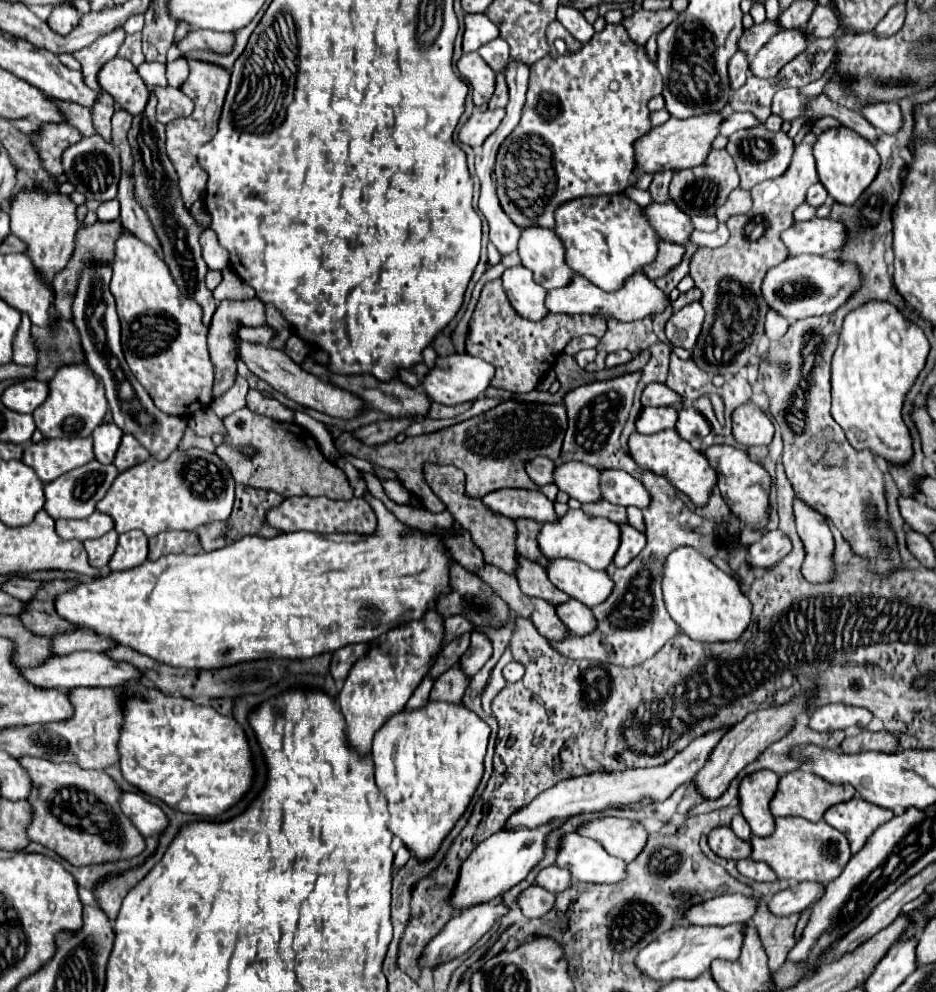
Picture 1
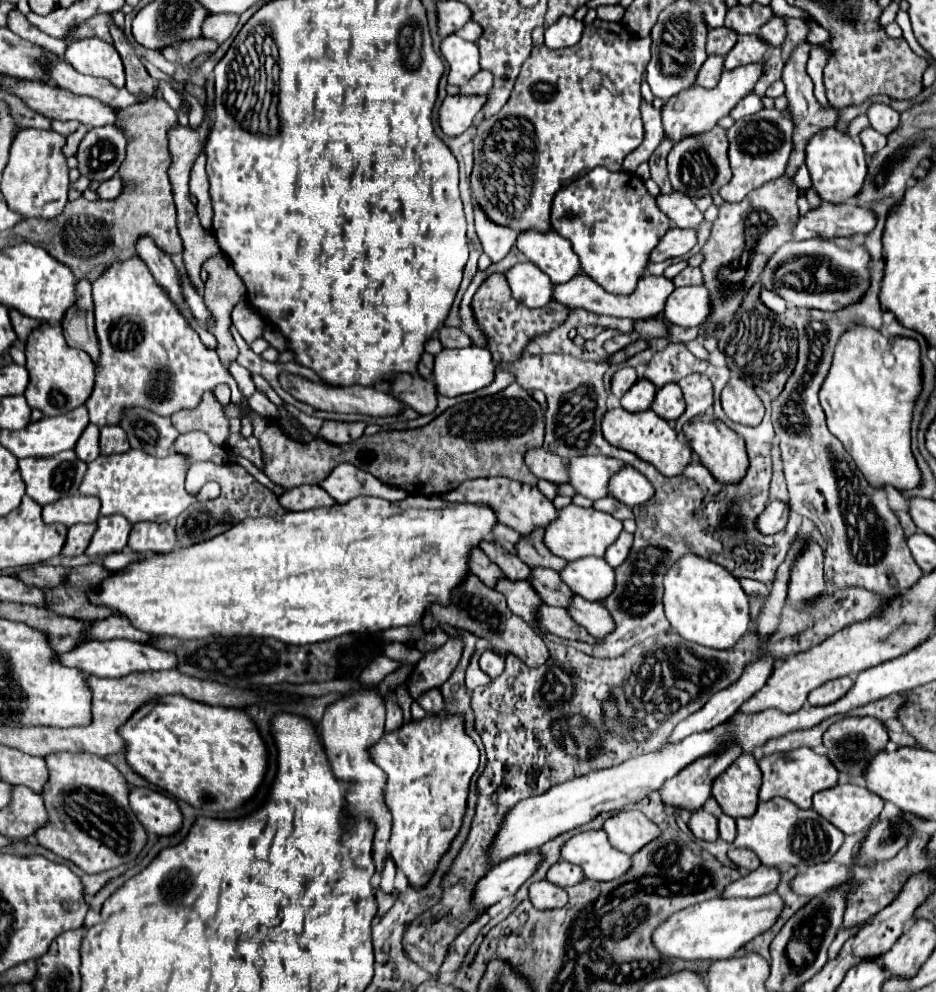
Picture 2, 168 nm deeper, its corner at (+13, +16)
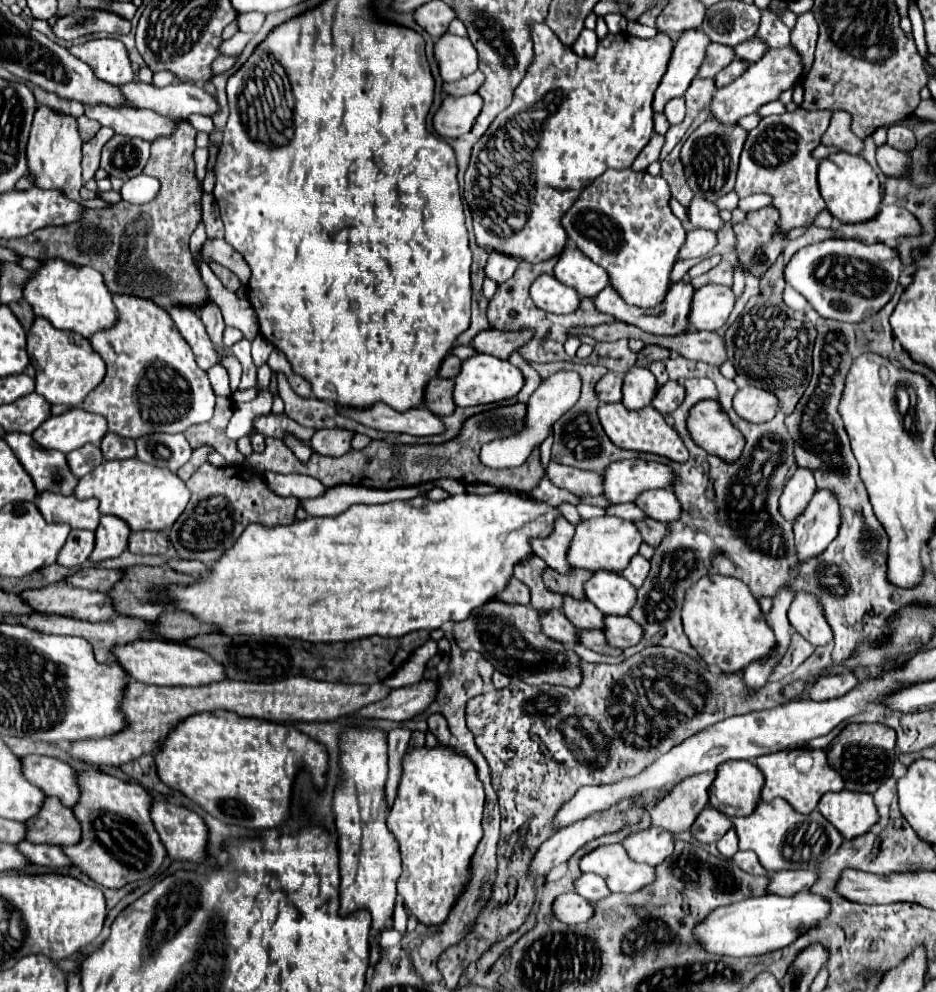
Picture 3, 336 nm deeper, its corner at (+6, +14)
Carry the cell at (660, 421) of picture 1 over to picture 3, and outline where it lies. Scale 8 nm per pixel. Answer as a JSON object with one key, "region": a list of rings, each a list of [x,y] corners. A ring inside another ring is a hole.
{"region":[[[633,366],[623,378],[623,404],[629,410],[639,410],[651,404],[653,394],[657,392],[655,376],[647,368]]]}

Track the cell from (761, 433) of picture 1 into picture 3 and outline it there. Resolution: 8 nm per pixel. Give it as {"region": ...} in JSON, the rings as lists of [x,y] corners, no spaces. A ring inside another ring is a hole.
{"region":[[[745,386],[735,394],[733,408],[741,418],[759,424],[759,422],[767,422],[775,416],[775,412],[779,408],[779,400],[775,398],[775,394],[771,394],[763,388]]]}

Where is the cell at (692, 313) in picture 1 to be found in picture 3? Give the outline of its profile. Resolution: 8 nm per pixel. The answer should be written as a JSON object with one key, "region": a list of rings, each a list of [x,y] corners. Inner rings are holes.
{"region":[[[705,284],[695,292],[691,304],[691,326],[695,330],[719,330],[735,306],[735,294],[723,284]]]}

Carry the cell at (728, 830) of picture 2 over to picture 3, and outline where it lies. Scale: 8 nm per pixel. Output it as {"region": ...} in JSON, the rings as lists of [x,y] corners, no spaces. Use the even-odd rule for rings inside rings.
{"region":[[[729,830],[719,842],[717,842],[717,850],[725,856],[725,858],[731,858],[739,848],[737,848],[737,836],[735,836],[735,830]]]}

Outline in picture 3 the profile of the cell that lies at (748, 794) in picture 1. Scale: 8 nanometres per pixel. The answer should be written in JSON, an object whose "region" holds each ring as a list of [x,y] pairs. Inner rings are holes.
{"region":[[[731,760],[717,766],[717,776],[709,788],[709,804],[729,818],[749,816],[765,784],[763,774],[749,760]]]}

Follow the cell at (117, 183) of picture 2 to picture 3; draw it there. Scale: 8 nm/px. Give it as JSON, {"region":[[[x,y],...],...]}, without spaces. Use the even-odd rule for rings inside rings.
{"region":[[[139,174],[131,180],[127,180],[121,188],[123,200],[127,200],[131,204],[147,204],[155,198],[157,192],[159,192],[159,182],[145,174]]]}

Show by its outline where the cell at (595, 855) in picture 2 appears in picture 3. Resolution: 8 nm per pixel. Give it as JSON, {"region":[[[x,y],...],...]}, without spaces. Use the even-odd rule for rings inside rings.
{"region":[[[621,844],[599,846],[581,858],[583,872],[599,874],[611,892],[631,894],[655,882],[655,870],[647,864],[639,864],[629,858]]]}

